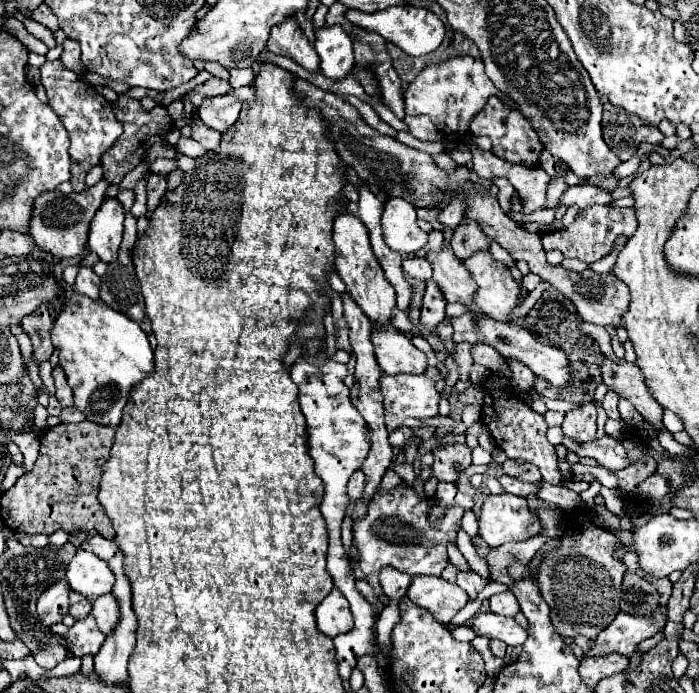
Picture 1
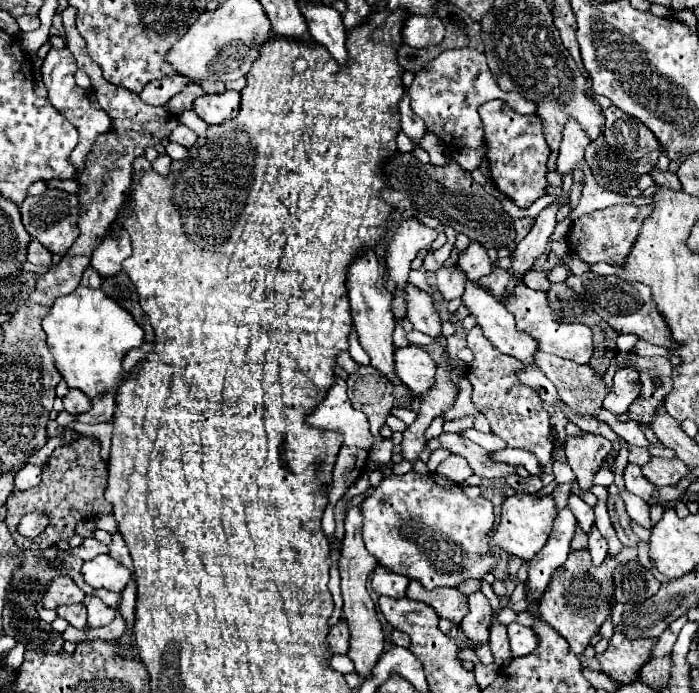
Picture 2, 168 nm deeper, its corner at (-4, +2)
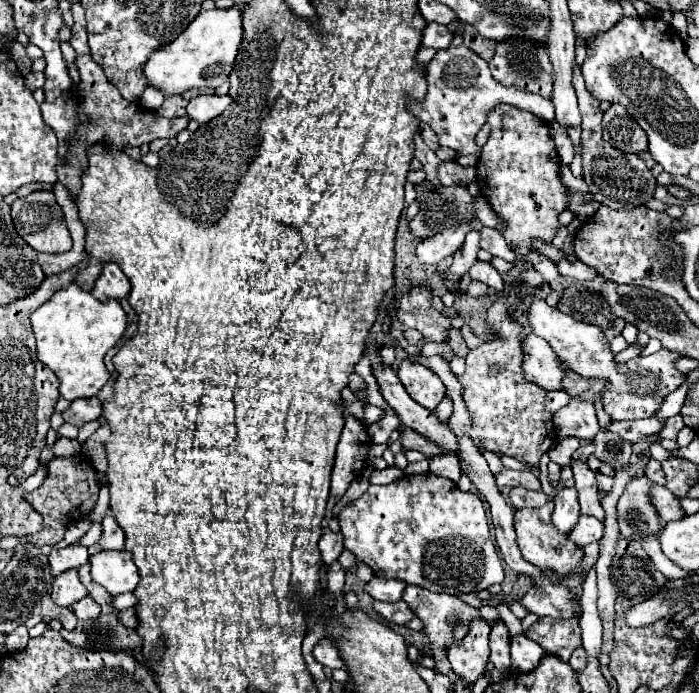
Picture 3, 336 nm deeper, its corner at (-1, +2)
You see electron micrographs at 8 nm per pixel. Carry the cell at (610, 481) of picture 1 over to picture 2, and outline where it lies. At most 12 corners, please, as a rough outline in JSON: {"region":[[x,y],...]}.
{"region":[[624,491],[630,519],[652,529],[650,507],[640,497]]}

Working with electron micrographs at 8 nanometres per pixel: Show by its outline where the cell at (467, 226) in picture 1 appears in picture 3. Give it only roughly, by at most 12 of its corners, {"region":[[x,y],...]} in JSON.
{"region":[[475,261],[471,279],[503,291],[503,279],[491,263]]}

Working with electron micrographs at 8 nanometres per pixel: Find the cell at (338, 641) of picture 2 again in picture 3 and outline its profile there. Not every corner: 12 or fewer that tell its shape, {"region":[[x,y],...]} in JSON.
{"region":[[329,637],[315,645],[313,657],[331,669],[345,667]]}

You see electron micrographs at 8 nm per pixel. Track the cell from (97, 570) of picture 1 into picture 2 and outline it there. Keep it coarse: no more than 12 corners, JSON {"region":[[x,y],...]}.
{"region":[[110,555],[86,561],[82,579],[122,593],[132,571]]}

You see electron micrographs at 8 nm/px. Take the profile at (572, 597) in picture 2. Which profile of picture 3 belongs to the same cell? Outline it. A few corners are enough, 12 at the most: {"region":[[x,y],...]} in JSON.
{"region":[[539,617],[527,635],[569,661],[581,647],[579,617]]}

